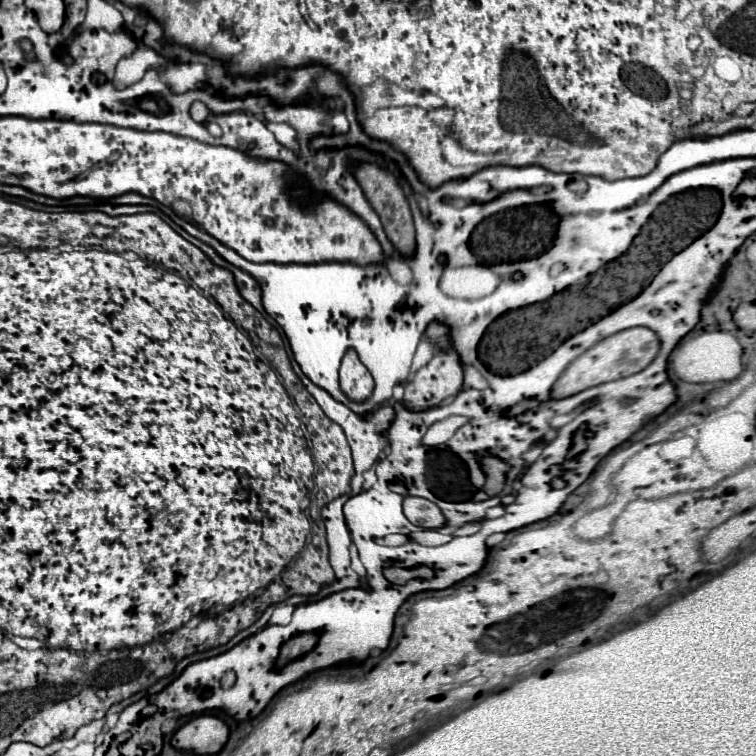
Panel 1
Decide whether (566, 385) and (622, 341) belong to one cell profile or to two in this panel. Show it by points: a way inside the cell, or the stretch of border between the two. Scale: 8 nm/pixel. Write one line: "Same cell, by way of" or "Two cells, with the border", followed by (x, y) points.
Same cell, by way of (571, 385)

